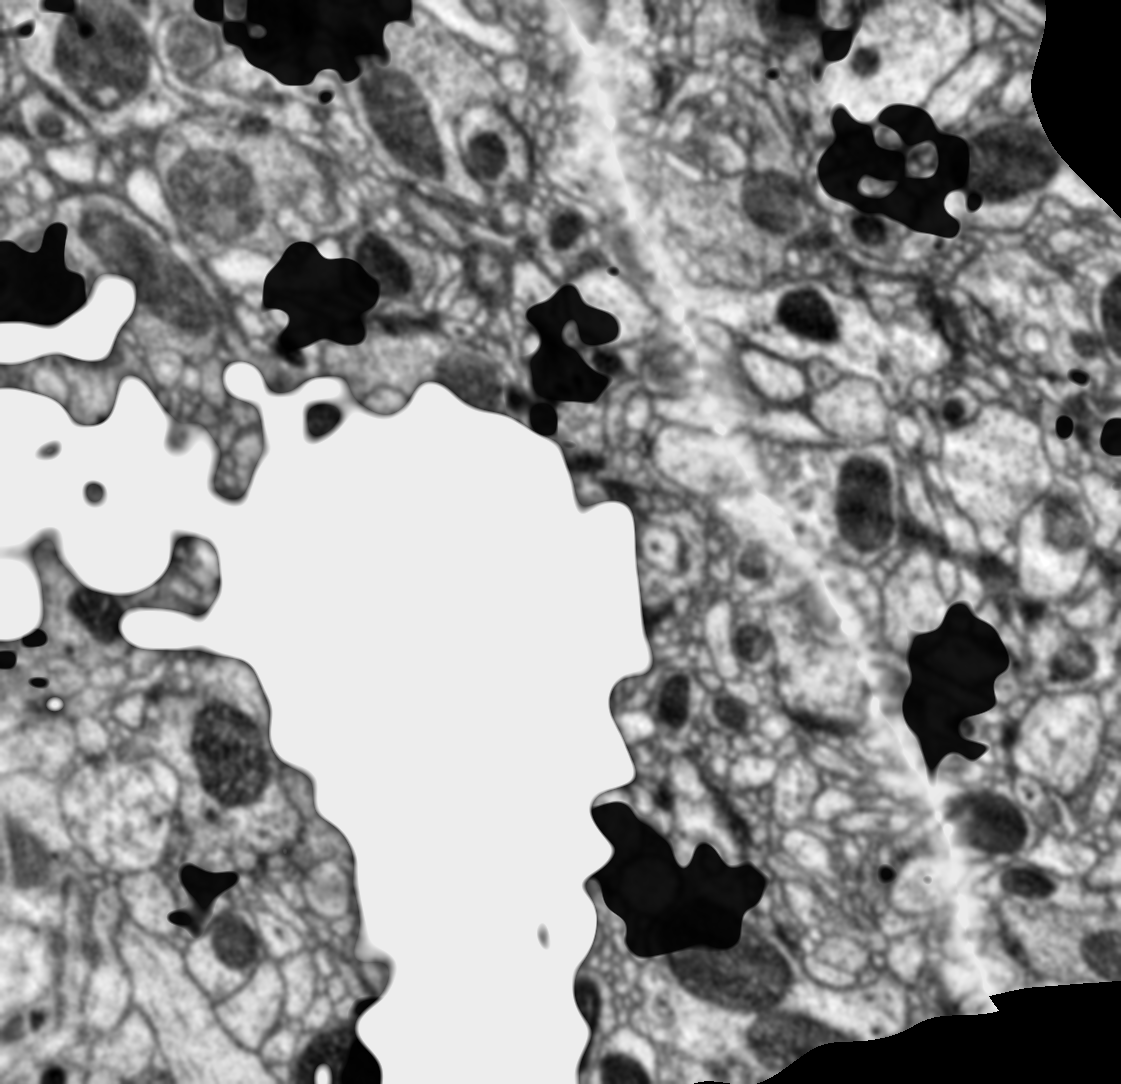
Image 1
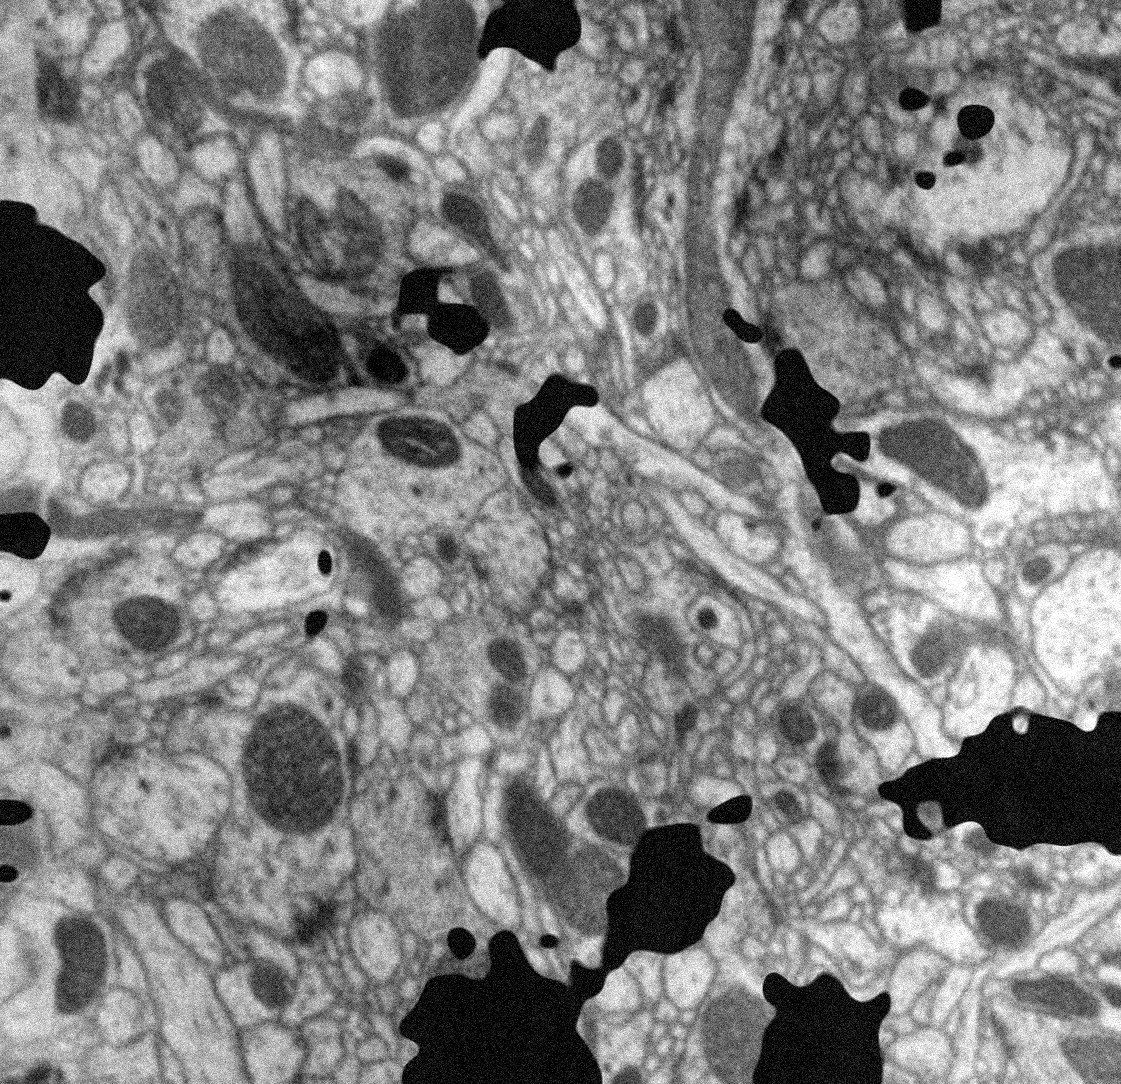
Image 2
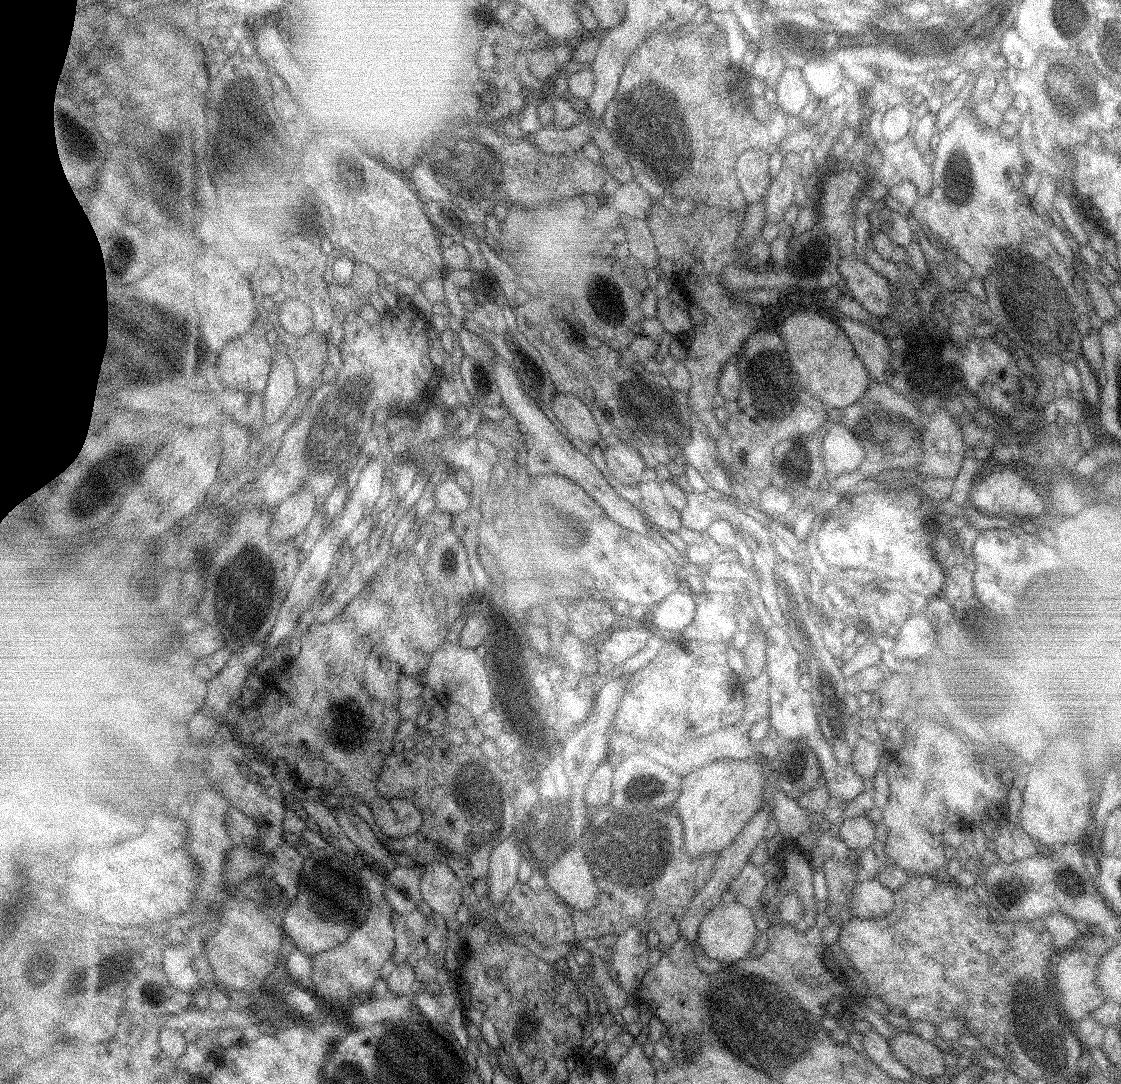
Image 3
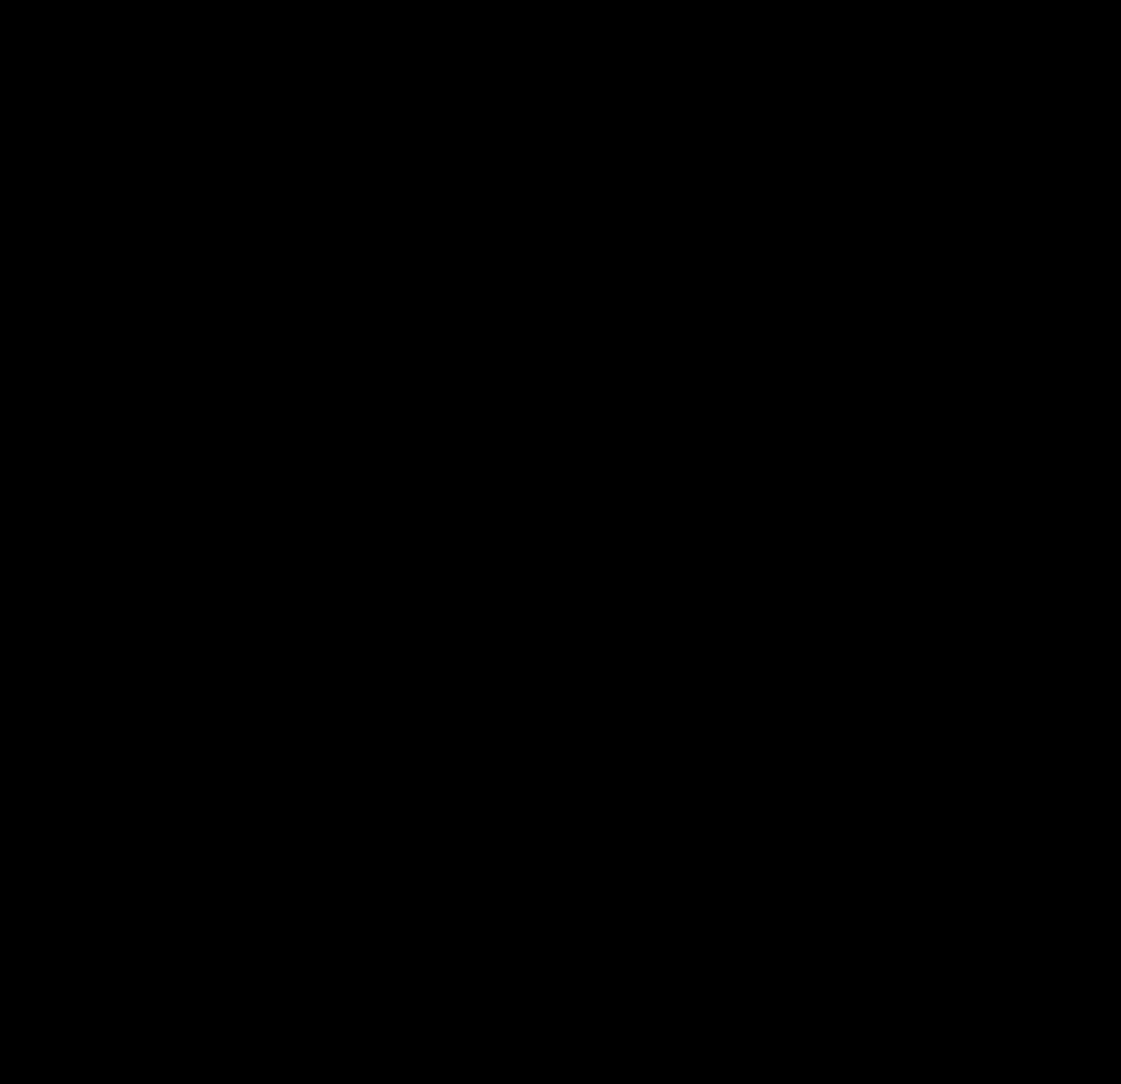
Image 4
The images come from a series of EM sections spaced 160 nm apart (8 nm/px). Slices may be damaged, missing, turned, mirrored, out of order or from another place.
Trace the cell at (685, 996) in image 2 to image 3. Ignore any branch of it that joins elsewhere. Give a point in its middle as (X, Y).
(727, 932)

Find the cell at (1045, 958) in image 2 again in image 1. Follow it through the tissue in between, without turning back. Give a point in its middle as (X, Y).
(1067, 858)

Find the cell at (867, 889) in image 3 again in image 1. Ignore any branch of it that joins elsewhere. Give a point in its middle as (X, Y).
(809, 851)

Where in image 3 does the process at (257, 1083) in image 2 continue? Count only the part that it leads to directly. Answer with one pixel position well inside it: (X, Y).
(348, 973)

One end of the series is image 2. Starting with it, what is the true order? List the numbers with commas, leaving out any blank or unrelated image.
2, 1, 3

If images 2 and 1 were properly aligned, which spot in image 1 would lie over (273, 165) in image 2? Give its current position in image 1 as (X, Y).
(137, 147)

